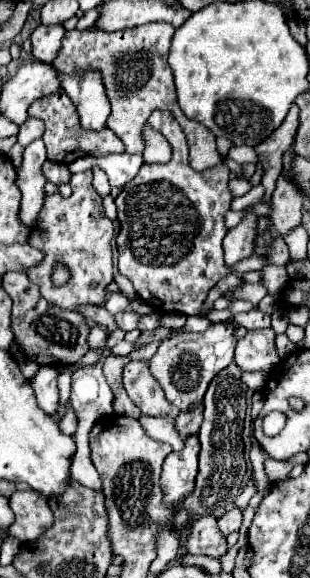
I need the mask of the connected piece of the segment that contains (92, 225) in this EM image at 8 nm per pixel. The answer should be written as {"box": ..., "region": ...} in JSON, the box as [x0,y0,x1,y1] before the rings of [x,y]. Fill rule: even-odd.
{"box":[26,170,114,310],"region":[[[90,170],[72,174],[70,186],[72,186],[70,198],[62,198],[60,194],[46,196],[36,226],[30,234],[30,244],[44,252],[44,260],[38,266],[30,268],[26,274],[40,288],[42,296],[50,304],[68,310],[76,310],[84,304],[102,306],[106,300],[106,286],[114,280],[114,260],[112,260],[112,246],[110,246],[114,226],[112,220],[104,216],[102,196],[92,188]],[[58,260],[62,260],[62,264],[66,264],[72,274],[70,282],[60,288],[52,286],[50,282],[52,266]]]}

